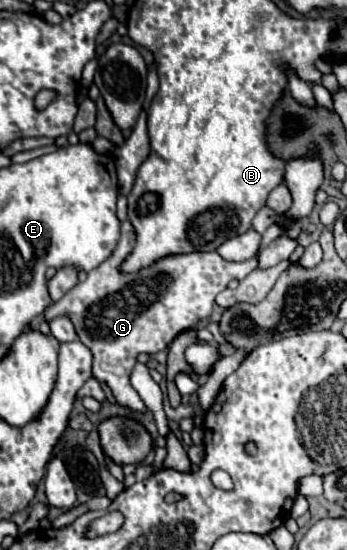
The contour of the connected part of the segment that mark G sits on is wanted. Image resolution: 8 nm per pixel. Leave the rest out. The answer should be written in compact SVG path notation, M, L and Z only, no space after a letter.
M125 220L121 222L121 240L115 252L99 268L91 270L85 282L79 282L59 302L51 304L43 312L43 320L51 322L57 316L67 316L73 322L79 340L95 354L93 378L105 382L119 404L143 412L145 404L129 384L129 374L137 364L137 356L143 352L155 354L165 350L177 334L207 320L213 312L215 296L227 288L229 280L241 280L253 272L259 254L245 262L227 262L217 252L173 254L135 274L123 274L119 272L119 266L123 258L131 254L133 246L135 228Z

